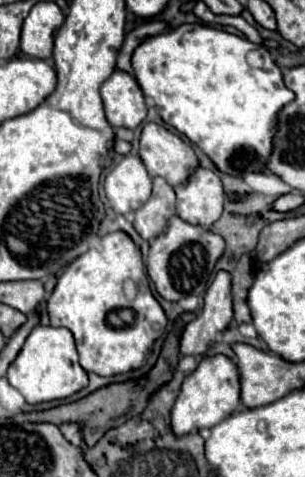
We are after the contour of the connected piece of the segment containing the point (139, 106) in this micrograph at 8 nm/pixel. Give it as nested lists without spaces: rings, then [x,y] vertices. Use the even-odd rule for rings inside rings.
[[[114,71],[112,77],[100,89],[106,119],[112,127],[136,129],[148,113],[148,105],[134,75]]]

